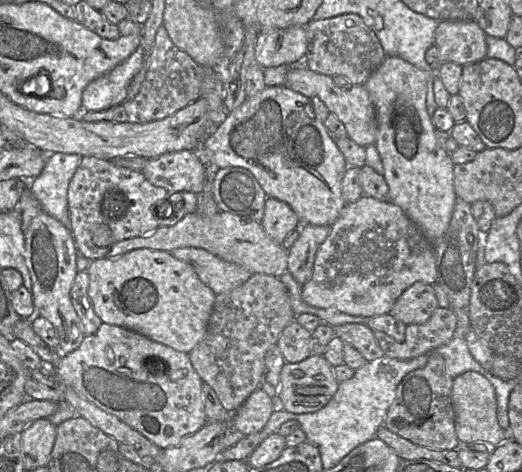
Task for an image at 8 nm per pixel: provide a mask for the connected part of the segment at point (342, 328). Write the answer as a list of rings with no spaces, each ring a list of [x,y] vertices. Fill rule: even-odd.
[[[345,323],[333,328],[334,334],[344,343],[349,343],[356,348],[367,362],[381,358],[384,355],[374,336],[374,332],[367,325]]]

